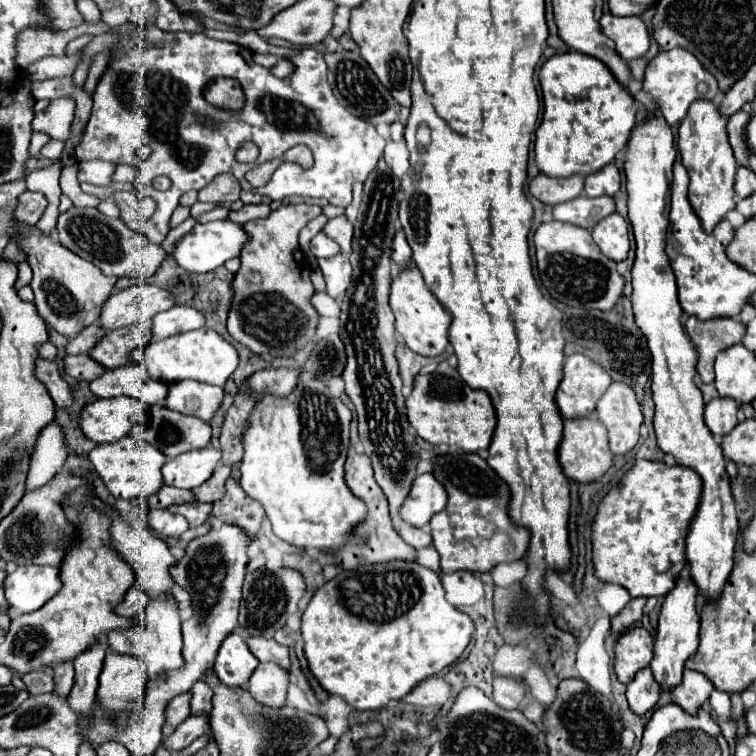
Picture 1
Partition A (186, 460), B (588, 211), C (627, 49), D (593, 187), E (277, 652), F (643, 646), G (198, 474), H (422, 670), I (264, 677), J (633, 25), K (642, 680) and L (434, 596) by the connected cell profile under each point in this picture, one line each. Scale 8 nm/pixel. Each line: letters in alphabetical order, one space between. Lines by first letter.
A G
B
C J
D
E
F
H L
I
K

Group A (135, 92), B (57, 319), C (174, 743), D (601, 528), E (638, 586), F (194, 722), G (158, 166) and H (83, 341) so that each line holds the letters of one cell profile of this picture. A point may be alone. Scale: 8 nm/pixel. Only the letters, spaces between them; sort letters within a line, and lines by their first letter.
A G
B
C F
D E
H

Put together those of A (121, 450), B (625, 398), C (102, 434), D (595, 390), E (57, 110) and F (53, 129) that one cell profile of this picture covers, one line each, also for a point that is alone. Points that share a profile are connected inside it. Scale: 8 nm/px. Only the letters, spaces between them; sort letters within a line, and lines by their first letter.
A
B
C
D
E F

